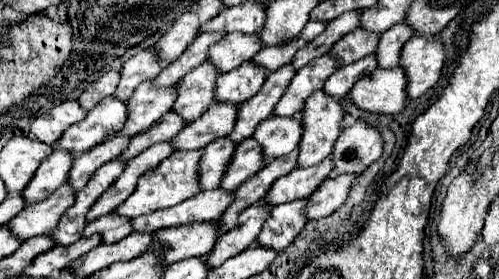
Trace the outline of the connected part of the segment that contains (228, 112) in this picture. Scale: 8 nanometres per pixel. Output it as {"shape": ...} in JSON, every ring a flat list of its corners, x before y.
{"shape":[[214,106,206,108,204,114,186,124,180,134,172,138,174,150,198,150,204,148,214,138,228,136,232,132,232,126,236,122,236,106]]}

